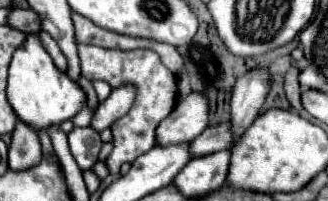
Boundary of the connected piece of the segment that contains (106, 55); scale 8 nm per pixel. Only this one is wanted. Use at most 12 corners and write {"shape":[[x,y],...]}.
{"shape":[[78,45],[82,75],[134,83],[134,107],[110,129],[110,173],[154,147],[176,77],[152,49]]}

